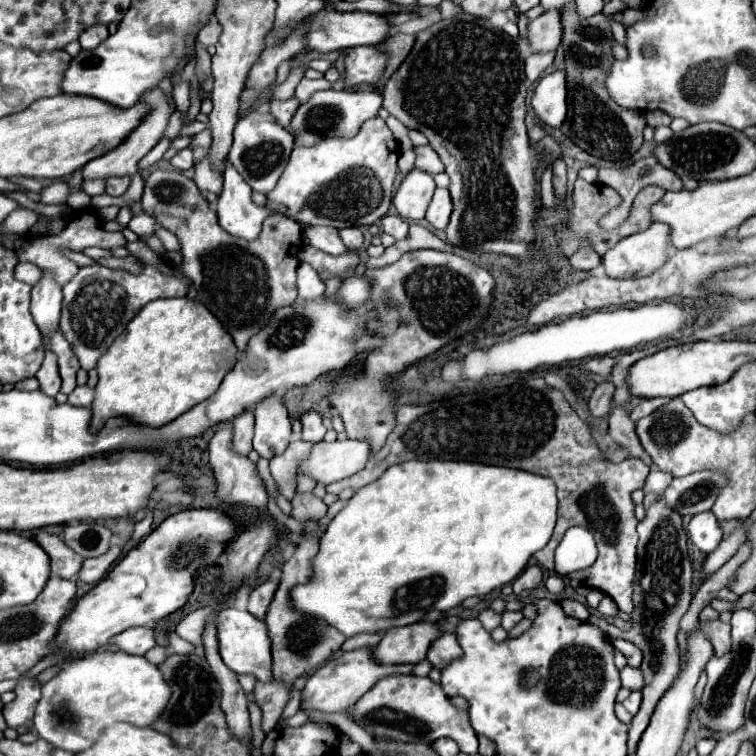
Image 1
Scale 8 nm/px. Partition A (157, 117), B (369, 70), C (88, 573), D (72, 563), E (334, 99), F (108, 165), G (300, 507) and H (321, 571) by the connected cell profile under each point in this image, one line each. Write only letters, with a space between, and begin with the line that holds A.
A F
B
C
D
E
G
H

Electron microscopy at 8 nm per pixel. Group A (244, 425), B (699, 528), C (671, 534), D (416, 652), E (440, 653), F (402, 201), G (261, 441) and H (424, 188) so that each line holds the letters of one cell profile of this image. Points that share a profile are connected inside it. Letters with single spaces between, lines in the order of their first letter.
A
B
C
D
E
F H
G

